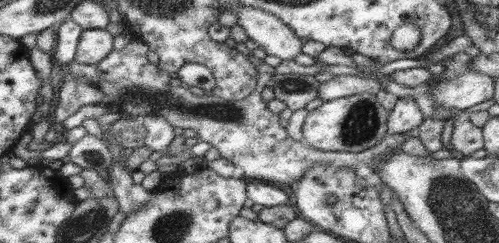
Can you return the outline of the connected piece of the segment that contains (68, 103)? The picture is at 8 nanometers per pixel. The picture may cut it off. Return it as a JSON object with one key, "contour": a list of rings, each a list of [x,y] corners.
{"contour":[[[64,74],[58,97],[57,105],[49,114],[50,122],[56,128],[82,105],[103,104],[103,93],[89,82],[85,82],[83,78],[73,78],[71,74],[69,76]]]}

